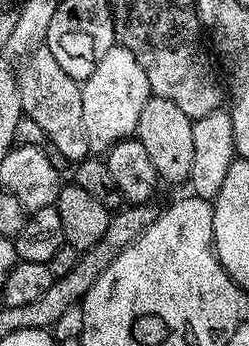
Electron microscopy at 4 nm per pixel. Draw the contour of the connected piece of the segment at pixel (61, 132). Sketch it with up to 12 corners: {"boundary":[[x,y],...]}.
{"boundary":[[39,48],[17,67],[23,115],[59,159],[91,149],[79,79]]}

